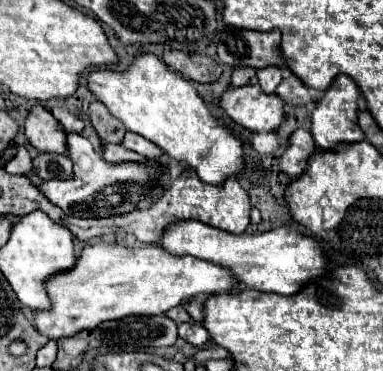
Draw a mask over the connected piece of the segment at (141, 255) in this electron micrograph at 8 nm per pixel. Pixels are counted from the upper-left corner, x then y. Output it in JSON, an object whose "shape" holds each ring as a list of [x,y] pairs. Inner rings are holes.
{"shape":[[[91,244],[85,246],[71,270],[55,274],[45,282],[51,310],[33,312],[33,324],[39,334],[59,340],[75,336],[83,330],[93,330],[101,322],[119,320],[125,316],[153,316],[165,314],[183,300],[197,294],[219,294],[235,286],[227,270],[197,258],[171,256],[155,246],[125,248],[119,244]]]}

